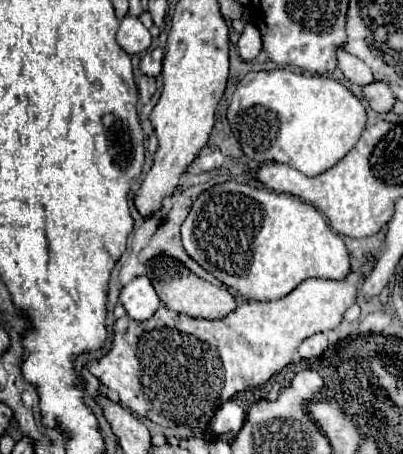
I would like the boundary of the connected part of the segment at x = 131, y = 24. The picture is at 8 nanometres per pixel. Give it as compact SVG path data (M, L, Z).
M126 16L120 22L120 30L118 30L118 44L128 52L128 54L140 54L144 50L150 48L150 32L148 28L132 16Z

